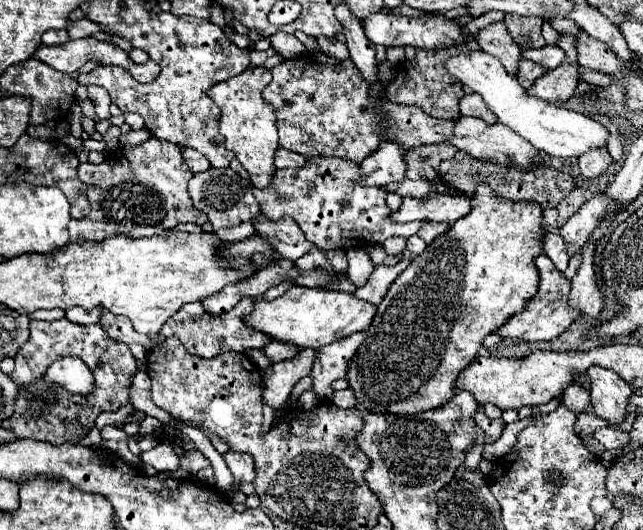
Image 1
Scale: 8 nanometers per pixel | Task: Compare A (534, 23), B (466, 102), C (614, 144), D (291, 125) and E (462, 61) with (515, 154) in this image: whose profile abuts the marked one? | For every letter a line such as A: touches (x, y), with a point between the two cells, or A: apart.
A: apart
B: touches (479, 118)
C: apart
D: touches (452, 132)
E: touches (522, 137)

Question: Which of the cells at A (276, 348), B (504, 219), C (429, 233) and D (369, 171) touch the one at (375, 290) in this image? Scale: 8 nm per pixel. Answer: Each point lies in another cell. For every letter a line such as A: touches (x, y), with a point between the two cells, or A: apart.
A: apart
B: touches (393, 281)
C: apart
D: apart

